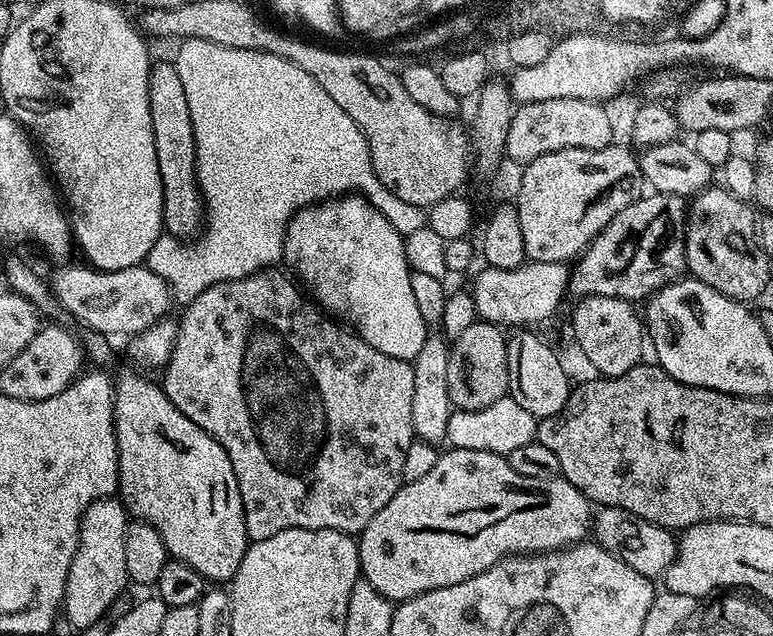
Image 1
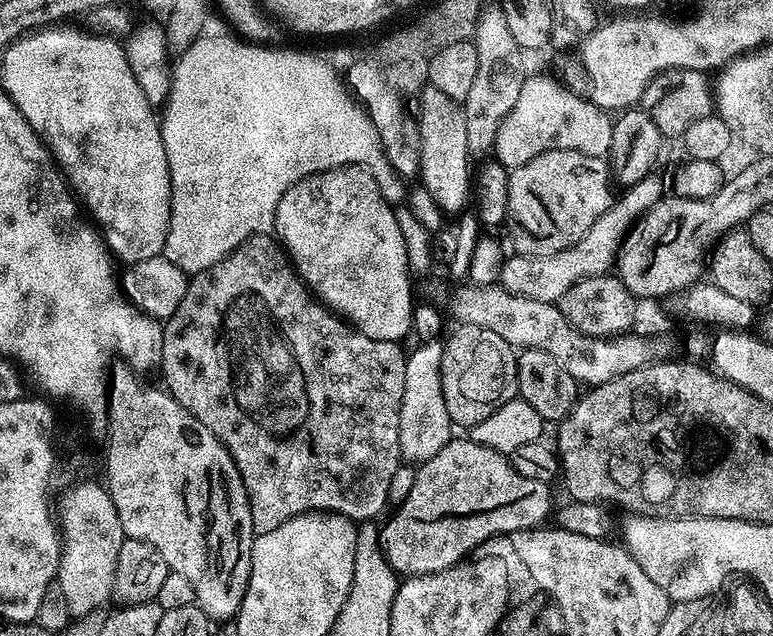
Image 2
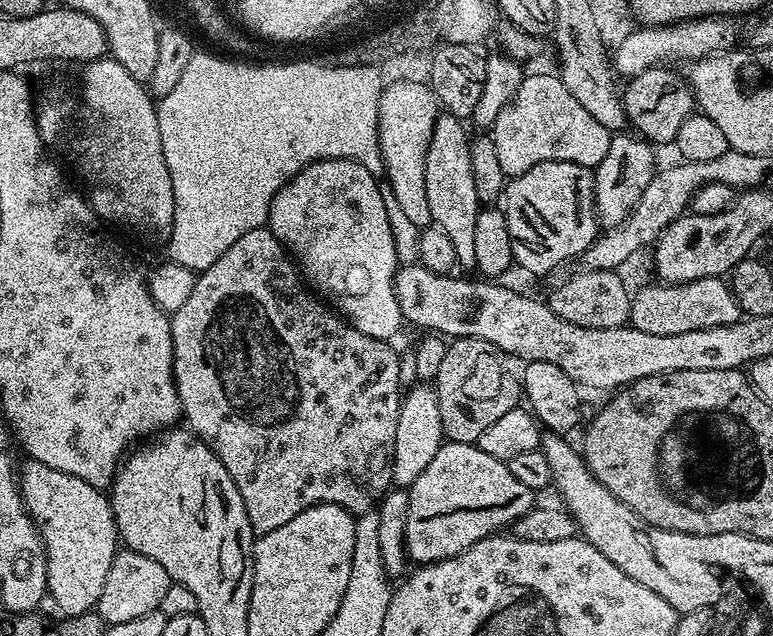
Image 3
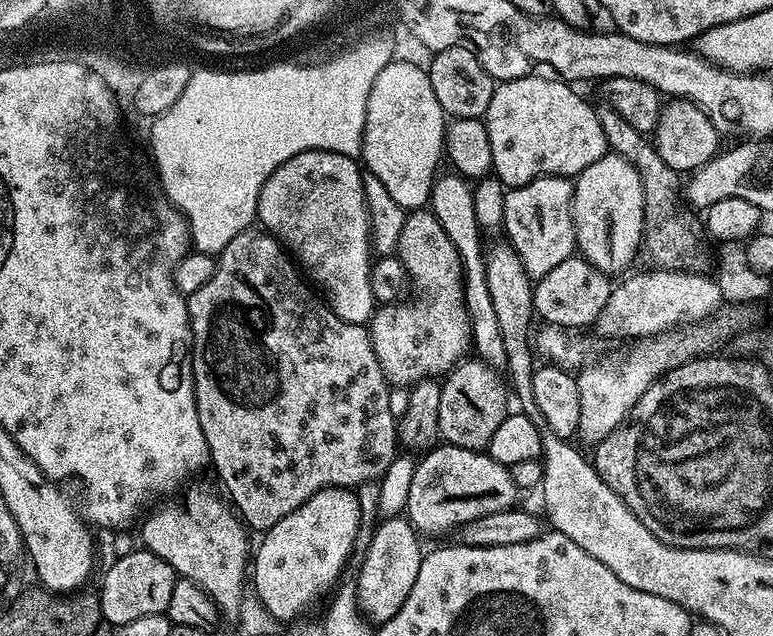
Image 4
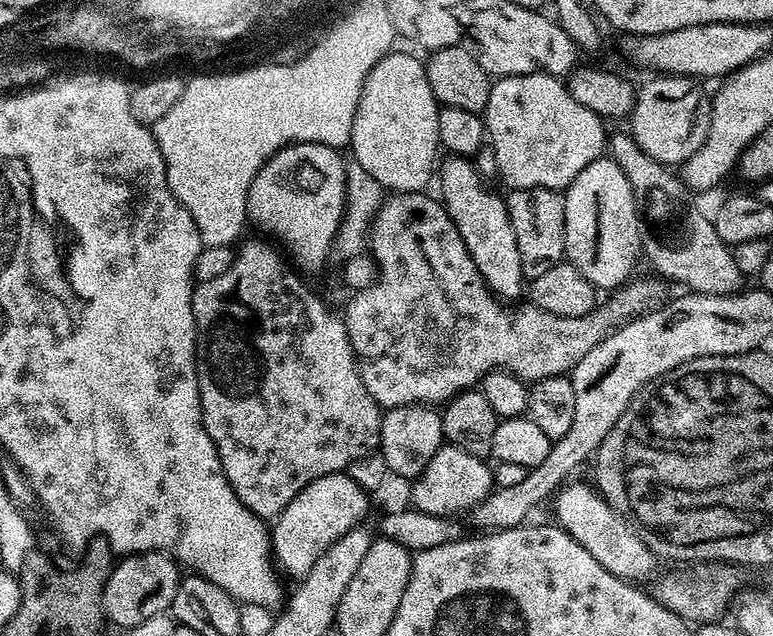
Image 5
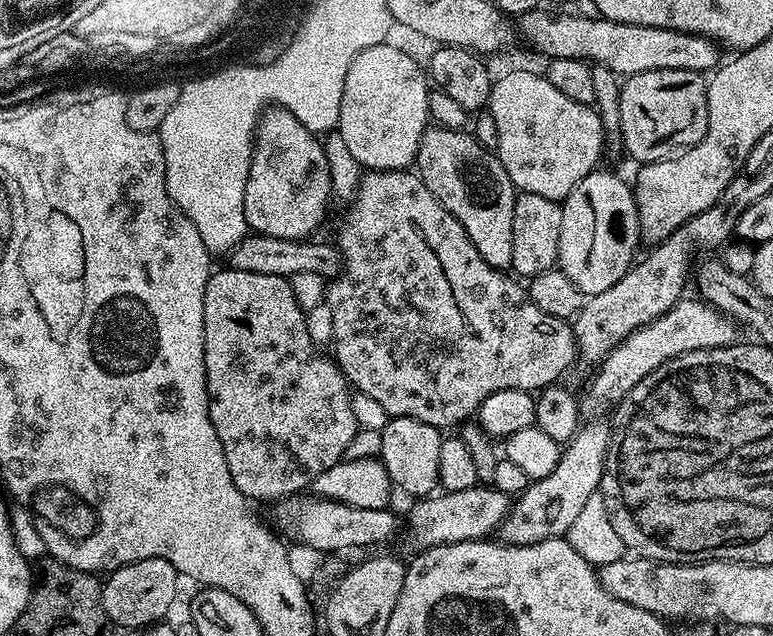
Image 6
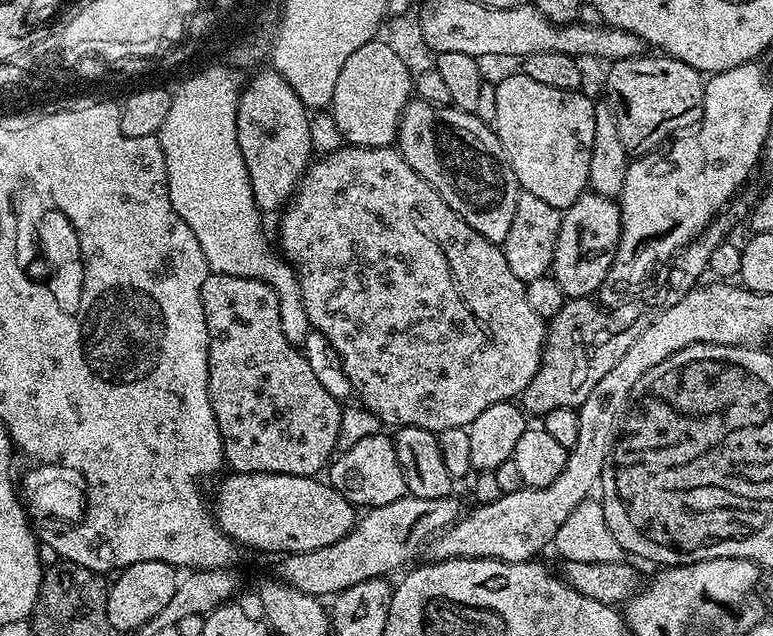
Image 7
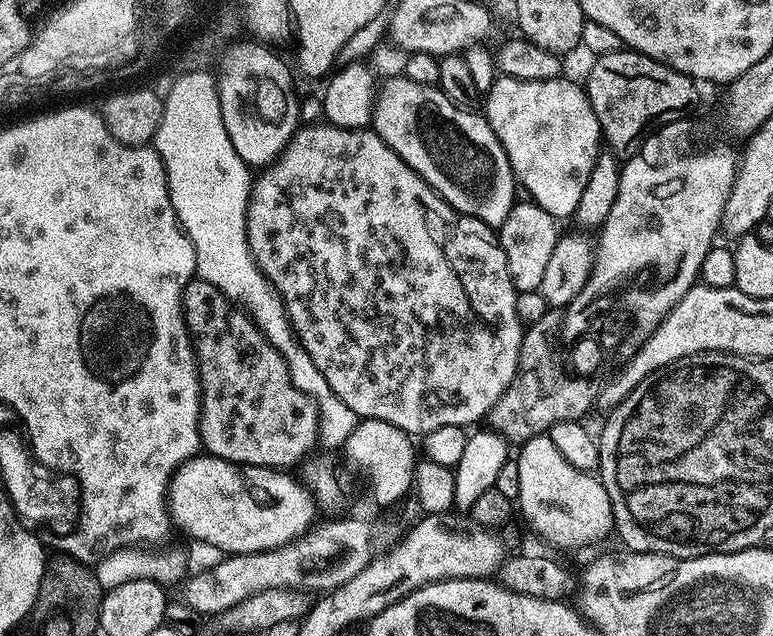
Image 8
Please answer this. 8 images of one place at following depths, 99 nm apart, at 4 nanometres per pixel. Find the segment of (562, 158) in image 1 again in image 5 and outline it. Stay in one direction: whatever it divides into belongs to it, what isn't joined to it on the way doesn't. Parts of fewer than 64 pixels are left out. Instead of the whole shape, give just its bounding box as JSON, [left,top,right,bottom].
[506,188,566,281]

